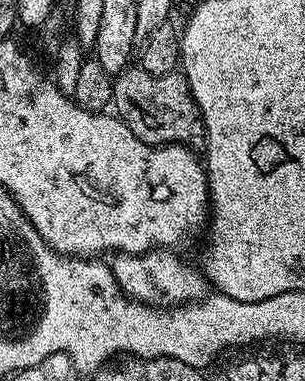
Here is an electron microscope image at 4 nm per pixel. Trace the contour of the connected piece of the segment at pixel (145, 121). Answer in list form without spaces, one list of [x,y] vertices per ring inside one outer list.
[[[139,66],[126,68],[114,79],[112,107],[144,144],[181,144],[194,150],[206,147],[201,108],[191,94],[187,78],[180,71],[156,76],[147,74]]]

